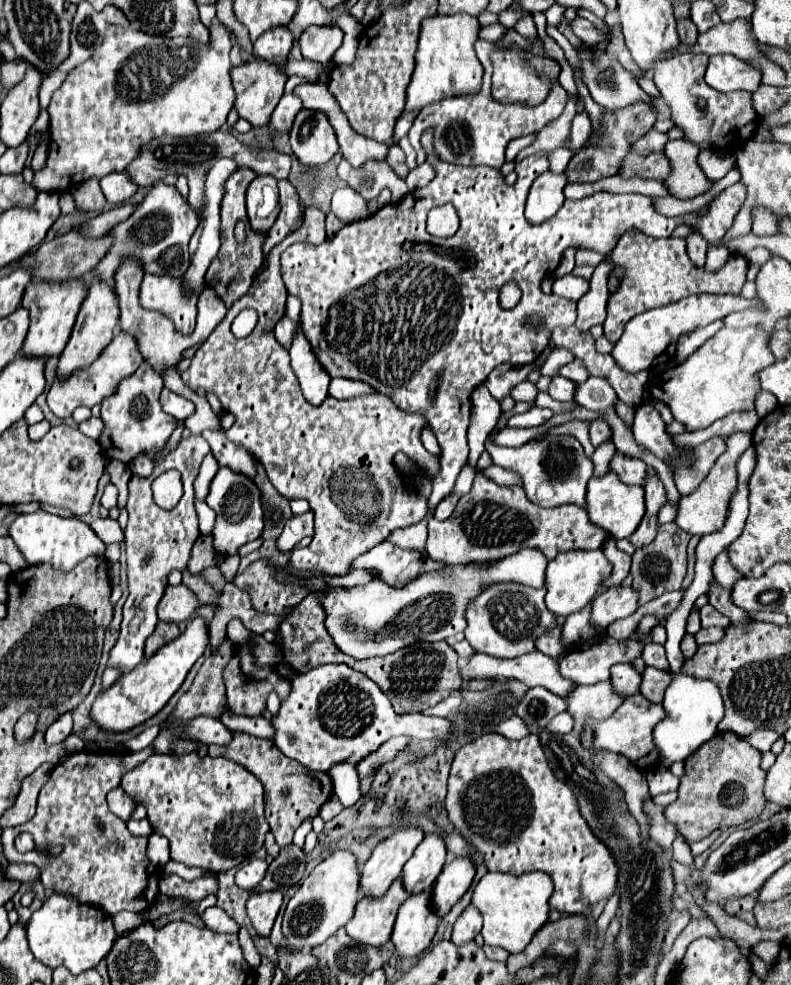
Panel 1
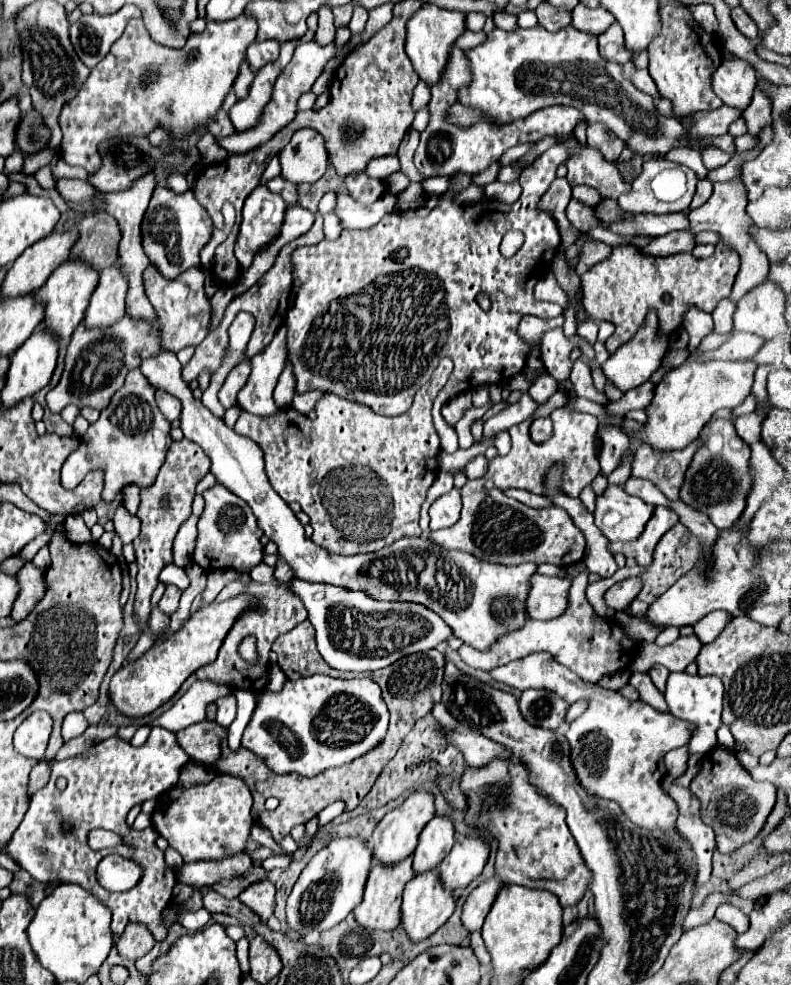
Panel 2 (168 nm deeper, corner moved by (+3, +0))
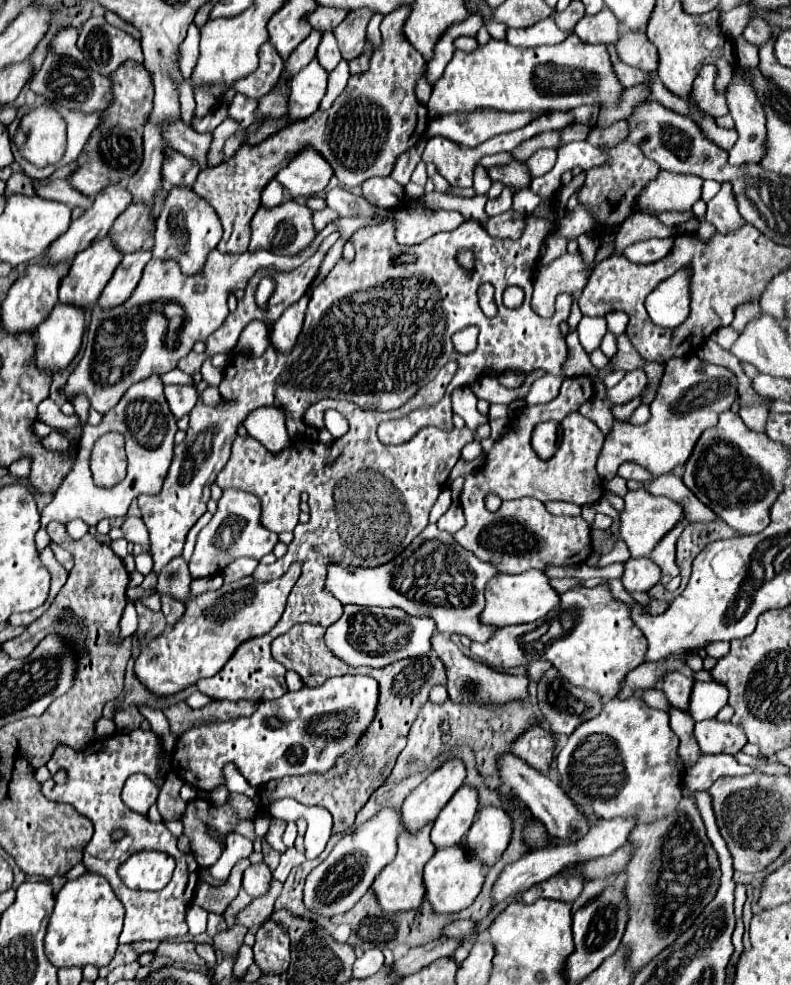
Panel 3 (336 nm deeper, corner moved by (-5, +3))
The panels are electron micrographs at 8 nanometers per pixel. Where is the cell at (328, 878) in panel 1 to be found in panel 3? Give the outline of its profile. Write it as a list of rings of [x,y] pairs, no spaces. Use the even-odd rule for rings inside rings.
[[[386,808],[378,812],[372,820],[358,826],[352,834],[342,836],[334,844],[330,856],[308,874],[304,884],[306,908],[326,918],[352,910],[354,904],[368,892],[376,874],[380,874],[380,870],[394,860],[396,838],[400,836],[400,832],[402,832],[400,812]]]

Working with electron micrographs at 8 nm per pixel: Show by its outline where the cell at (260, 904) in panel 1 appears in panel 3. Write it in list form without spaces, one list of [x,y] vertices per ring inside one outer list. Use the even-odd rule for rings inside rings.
[[[262,862],[262,864],[252,864],[246,872],[244,872],[244,880],[242,880],[242,888],[246,894],[250,894],[252,898],[264,896],[270,890],[270,882],[272,882],[272,872],[270,868]]]

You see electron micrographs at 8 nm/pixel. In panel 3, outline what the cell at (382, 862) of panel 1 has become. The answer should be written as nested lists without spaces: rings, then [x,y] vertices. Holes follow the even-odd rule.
[[[450,760],[432,772],[416,790],[412,790],[400,806],[402,826],[406,832],[416,834],[428,822],[434,822],[438,812],[448,804],[454,792],[462,786],[466,776],[460,760]]]

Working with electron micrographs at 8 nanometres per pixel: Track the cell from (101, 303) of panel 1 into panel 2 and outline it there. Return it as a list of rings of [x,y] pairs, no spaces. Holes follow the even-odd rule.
[[[118,265],[100,271],[98,287],[86,309],[86,327],[110,327],[116,323],[126,309],[126,289],[128,281]]]

